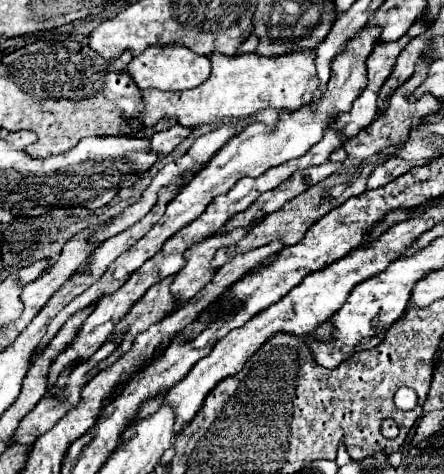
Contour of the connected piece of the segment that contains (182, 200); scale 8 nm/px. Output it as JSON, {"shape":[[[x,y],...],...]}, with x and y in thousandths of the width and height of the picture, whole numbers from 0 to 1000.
{"shape":[[[820,57],[811,70],[802,70],[802,78],[793,78],[793,86],[784,86],[779,103],[757,120],[757,129],[748,129],[748,162],[739,171],[739,192],[703,222],[685,222],[680,230],[671,234],[640,234],[631,243],[631,259],[626,259],[626,272],[622,276],[604,276],[599,264],[590,259],[572,259],[572,264],[559,264],[545,281],[527,285],[514,306],[505,306],[505,314],[495,314],[495,323],[486,323],[486,331],[477,331],[477,340],[374,432],[374,449],[369,458],[306,513],[297,517],[284,534],[275,534],[243,568],[239,576],[216,593],[207,597],[185,622],[167,627],[108,686],[104,694],[104,707],[99,715],[90,719],[81,745],[90,745],[108,719],[131,703],[131,694],[171,660],[171,656],[185,656],[194,648],[203,648],[212,635],[221,635],[225,627],[243,622],[243,618],[257,618],[261,610],[270,610],[284,589],[315,563],[324,559],[324,551],[333,551],[338,542],[347,542],[369,508],[378,508],[396,487],[405,487],[414,475],[423,475],[428,466],[437,466],[459,441],[464,432],[500,411],[500,407],[514,407],[523,399],[523,390],[545,378],[545,373],[581,373],[586,365],[595,365],[599,357],[617,352],[617,348],[631,348],[635,340],[653,340],[653,335],[667,335],[676,331],[685,319],[694,319],[703,306],[712,306],[712,297],[725,293],[730,276],[757,255],[757,247],[766,238],[784,238],[784,230],[793,226],[793,213],[802,209],[802,200],[811,196],[811,188],[820,188],[820,175],[824,175],[827,141],[824,127],[847,91],[847,78],[856,78],[856,61],[829,61]]]}

